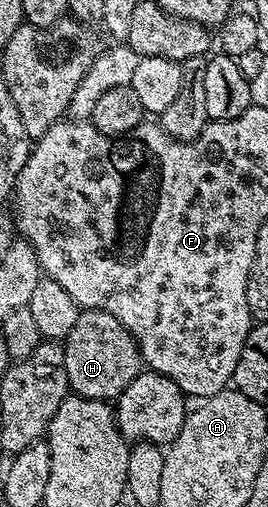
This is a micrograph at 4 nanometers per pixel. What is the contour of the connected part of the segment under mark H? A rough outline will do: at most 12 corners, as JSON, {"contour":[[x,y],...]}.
{"contour":[[81,310],[62,341],[68,386],[115,400],[140,344],[108,311]]}

